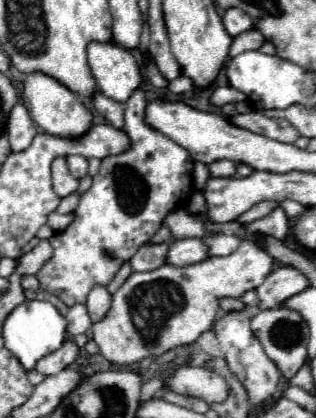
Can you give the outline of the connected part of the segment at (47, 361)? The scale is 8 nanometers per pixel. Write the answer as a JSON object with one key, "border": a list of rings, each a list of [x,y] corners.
{"border":[[[68,338],[56,352],[44,356],[42,360],[38,360],[36,364],[36,370],[44,376],[50,376],[50,374],[58,374],[62,372],[64,368],[68,368],[80,354],[80,348],[76,346],[74,338]]]}

